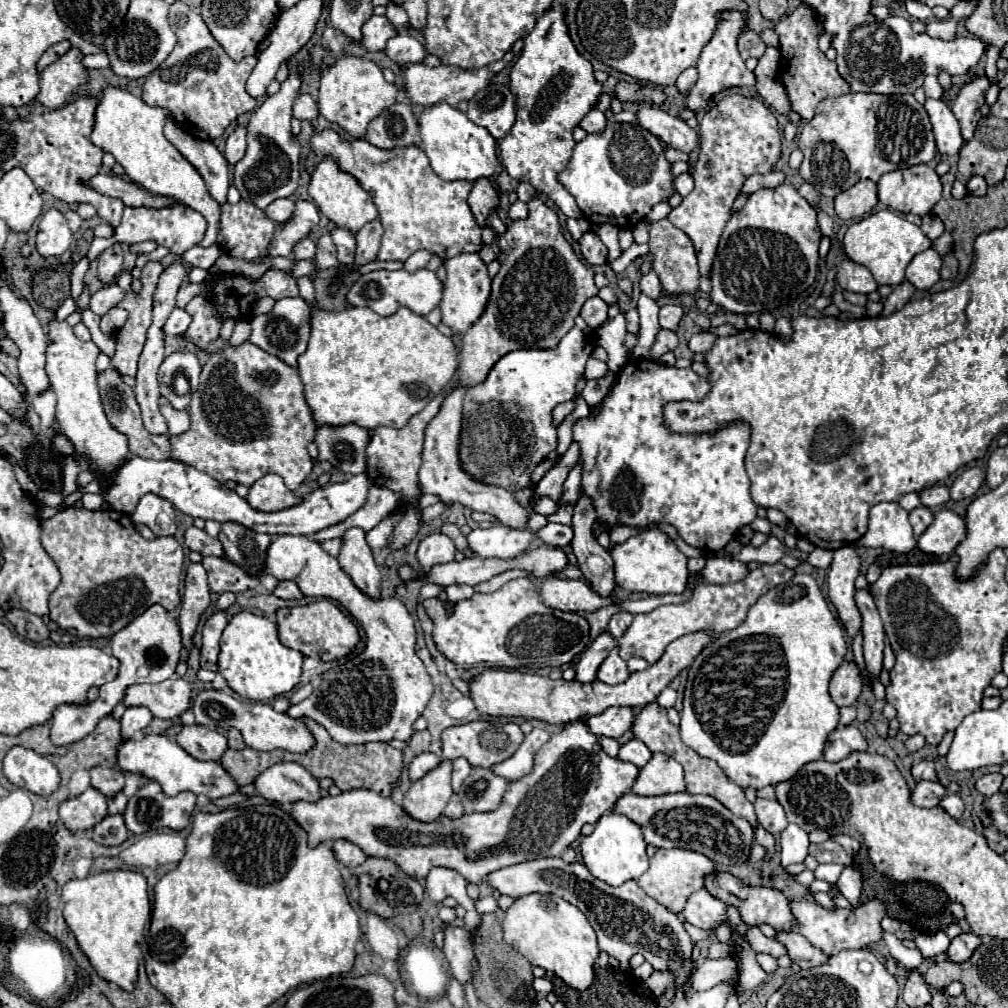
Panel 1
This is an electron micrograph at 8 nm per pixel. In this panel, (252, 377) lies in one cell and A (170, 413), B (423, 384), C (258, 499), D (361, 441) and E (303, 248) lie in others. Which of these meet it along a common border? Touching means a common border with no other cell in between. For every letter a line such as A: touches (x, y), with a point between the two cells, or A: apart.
A: touches (187, 429)
B: touches (304, 397)
C: touches (278, 475)
D: touches (314, 433)
E: apart

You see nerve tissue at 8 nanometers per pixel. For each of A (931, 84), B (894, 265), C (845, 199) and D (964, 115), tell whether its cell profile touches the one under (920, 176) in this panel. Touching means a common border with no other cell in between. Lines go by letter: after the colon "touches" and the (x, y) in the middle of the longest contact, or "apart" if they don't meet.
A: apart
B: touches (893, 209)
C: touches (877, 194)
D: apart

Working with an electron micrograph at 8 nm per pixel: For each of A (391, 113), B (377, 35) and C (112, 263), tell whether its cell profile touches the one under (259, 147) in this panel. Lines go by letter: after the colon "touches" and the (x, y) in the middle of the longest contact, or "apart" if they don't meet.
A: apart
B: apart
C: apart

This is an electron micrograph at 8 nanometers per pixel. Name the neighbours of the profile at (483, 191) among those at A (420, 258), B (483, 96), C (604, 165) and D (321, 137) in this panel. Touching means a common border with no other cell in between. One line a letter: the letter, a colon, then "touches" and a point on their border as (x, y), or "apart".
A: apart
B: apart
C: apart
D: touches (470, 208)

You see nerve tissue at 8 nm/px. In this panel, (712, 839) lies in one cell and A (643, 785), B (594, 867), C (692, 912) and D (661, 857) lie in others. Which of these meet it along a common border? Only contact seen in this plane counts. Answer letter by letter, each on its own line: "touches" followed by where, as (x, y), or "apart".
A: touches (657, 795)
B: touches (634, 823)
C: apart
D: touches (694, 851)

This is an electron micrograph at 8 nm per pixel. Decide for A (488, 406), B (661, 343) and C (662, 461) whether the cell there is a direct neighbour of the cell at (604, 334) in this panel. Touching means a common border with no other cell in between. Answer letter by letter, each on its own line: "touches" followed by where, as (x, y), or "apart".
A: touches (597, 336)
B: apart
C: touches (623, 365)

